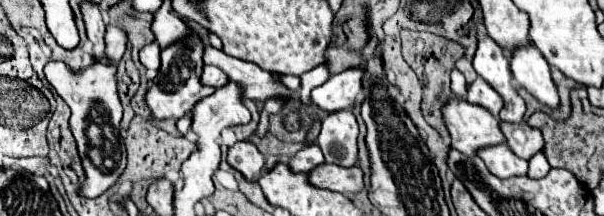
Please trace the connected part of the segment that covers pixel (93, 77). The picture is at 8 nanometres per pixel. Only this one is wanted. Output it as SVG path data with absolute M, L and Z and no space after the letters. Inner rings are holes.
M107 25L105 31L105 57L109 63L93 61L89 69L69 69L61 61L49 61L45 65L45 77L53 85L53 89L59 93L59 97L69 105L71 109L71 131L79 147L79 155L83 159L87 181L81 187L81 195L85 197L99 197L105 193L123 173L127 157L125 157L125 143L119 137L119 121L123 115L119 91L117 91L117 63L125 53L127 37L119 27Z

